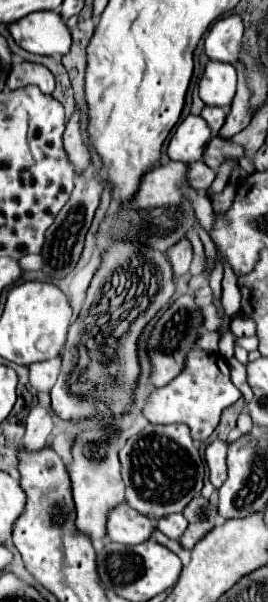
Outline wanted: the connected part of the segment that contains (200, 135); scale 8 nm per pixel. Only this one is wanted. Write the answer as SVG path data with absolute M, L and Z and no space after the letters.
M187 115L175 129L167 153L173 161L193 163L199 161L211 141L211 129L199 115Z

